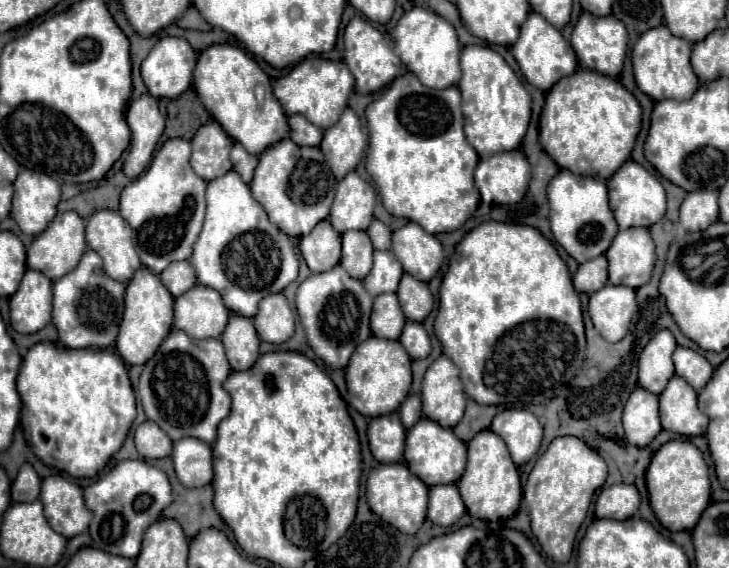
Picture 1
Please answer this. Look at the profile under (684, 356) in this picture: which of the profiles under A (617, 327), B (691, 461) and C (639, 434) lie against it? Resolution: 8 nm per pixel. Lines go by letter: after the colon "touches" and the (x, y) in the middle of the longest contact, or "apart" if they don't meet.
A: apart
B: apart
C: apart

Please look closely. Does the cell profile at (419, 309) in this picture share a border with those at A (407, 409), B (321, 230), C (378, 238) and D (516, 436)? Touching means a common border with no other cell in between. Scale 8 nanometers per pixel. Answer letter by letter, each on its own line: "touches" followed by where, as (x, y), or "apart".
A: apart
B: apart
C: apart
D: apart

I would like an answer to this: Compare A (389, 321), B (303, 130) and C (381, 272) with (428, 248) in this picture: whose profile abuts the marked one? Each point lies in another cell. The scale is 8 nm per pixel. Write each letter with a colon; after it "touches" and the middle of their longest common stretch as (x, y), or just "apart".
A: apart
B: apart
C: touches (397, 260)

